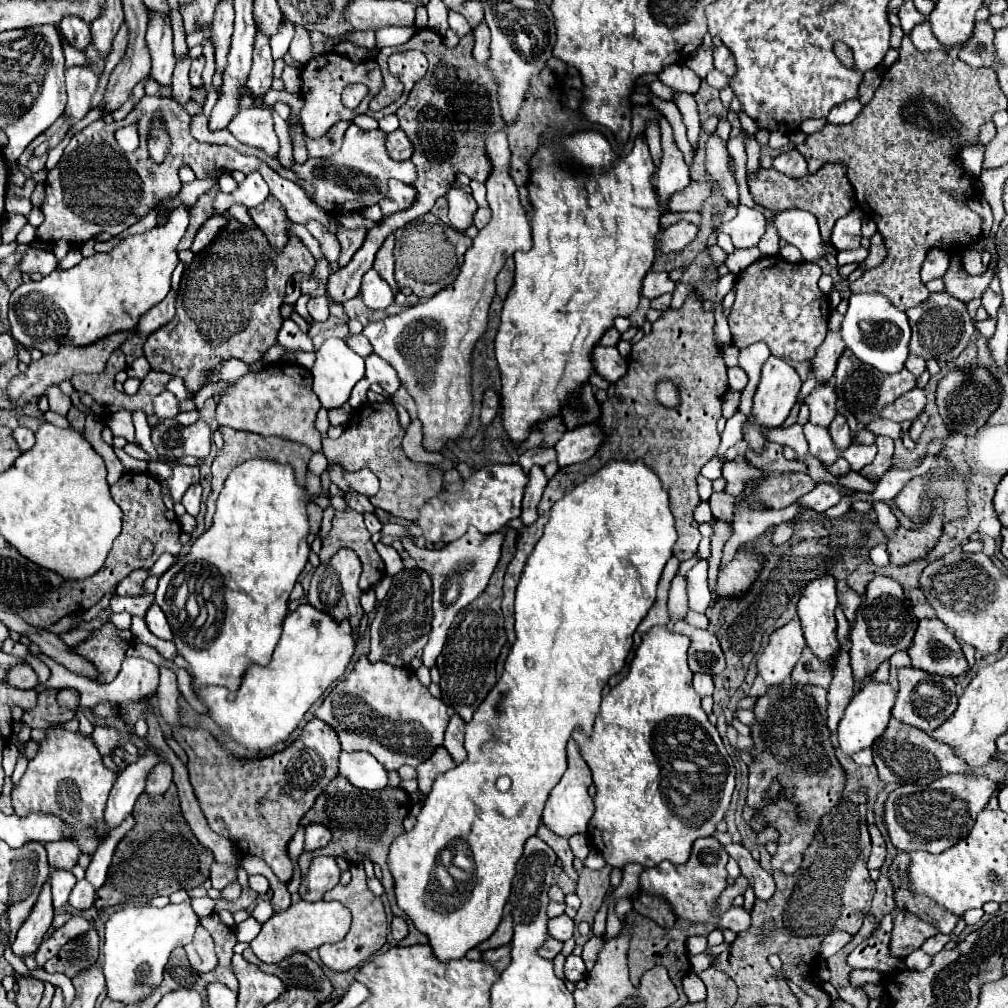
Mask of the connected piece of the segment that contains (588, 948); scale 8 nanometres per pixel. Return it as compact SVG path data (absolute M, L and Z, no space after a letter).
M594 936L584 945L581 957L584 960L588 972L593 969L597 960L598 953L603 944L603 937Z

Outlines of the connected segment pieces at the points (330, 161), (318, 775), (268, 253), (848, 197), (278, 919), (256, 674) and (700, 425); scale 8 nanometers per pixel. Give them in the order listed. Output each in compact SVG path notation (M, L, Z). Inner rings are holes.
M349 125L343 137L343 145L337 153L321 159L309 157L305 163L293 163L291 171L313 185L311 201L325 209L331 215L339 215L341 211L357 213L369 205L379 203L379 199L387 193L387 181L399 179L403 183L415 181L415 165L411 161L393 161L383 145L385 133L381 129L375 131L363 131L357 125Z
M163 667L161 685L157 687L159 709L163 719L171 725L173 737L189 757L191 785L209 827L233 841L243 857L261 857L281 883L289 883L293 865L287 855L287 845L301 827L301 817L313 807L323 787L337 775L341 745L335 731L327 723L311 719L299 739L287 749L257 761L237 761L217 745L209 731L189 729L181 723L179 697L175 673Z
M229 217L227 227L183 271L175 317L145 339L143 353L151 369L181 377L187 391L193 393L201 389L201 375L223 359L239 357L245 363L259 361L277 341L283 323L281 305L285 285L297 271L313 271L313 255L299 237L289 235L287 245L275 249L259 227L241 229L241 223Z
M825 163L815 175L807 175L803 179L791 179L787 175L781 175L773 169L761 169L755 177L747 179L749 191L755 197L757 203L761 203L769 211L785 211L785 209L805 209L817 217L821 237L829 243L831 229L835 221L843 215L847 215L855 207L853 199L853 187L847 179L847 171L843 163Z
M301 899L297 903L291 903L285 911L275 913L267 923L263 923L261 933L251 941L251 949L265 963L279 963L293 953L309 953L311 949L319 949L325 943L341 941L349 931L349 923L351 913L341 903L327 903L323 899L307 903Z
M299 605L297 611L289 613L283 621L283 633L279 639L279 645L275 647L275 653L269 661L269 665L257 665L251 663L241 679L241 687L237 687L235 697L229 699L227 687L197 687L195 695L207 705L209 717L221 727L221 731L231 737L237 745L251 749L251 751L263 751L269 749L281 741L285 741L291 731L299 725L303 715L309 711L309 707L323 695L323 691L343 675L351 655L355 651L355 639L351 635L351 627L347 621L335 623L327 613L317 611L315 607Z
M691 293L681 309L667 309L653 323L651 333L633 345L627 375L615 383L615 393L601 405L603 415L599 419L599 429L605 435L603 445L591 459L559 469L549 481L537 507L537 521L519 531L517 553L507 567L503 591L517 587L523 565L543 535L543 525L549 521L551 505L565 493L573 491L587 475L599 471L609 459L645 459L645 463L659 473L663 487L669 491L671 513L679 533L673 553L683 561L695 555L701 541L701 533L693 523L693 509L699 503L695 477L701 467L717 453L717 421L721 419L721 397L729 389L725 373L727 367L715 341L713 325L713 313L705 311L703 303L695 297L695 293ZM661 379L671 379L681 389L681 403L675 409L667 409L655 399L655 385Z

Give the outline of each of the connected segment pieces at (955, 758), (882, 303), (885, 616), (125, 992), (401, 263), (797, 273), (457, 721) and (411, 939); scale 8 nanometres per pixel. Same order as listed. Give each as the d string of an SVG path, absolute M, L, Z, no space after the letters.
M895 717L889 721L889 727L873 743L871 749L873 749L875 767L879 771L879 779L885 781L885 783L899 783L899 785L923 783L923 785L927 785L927 783L933 783L939 777L953 775L953 773L975 775L975 771L971 767L967 767L967 763L963 763L959 759L959 755L955 755L953 747L947 747L947 745L939 743L929 733L919 731L917 727L911 727L903 721L897 721Z
M863 293L851 295L849 309L841 323L841 337L845 347L853 351L853 355L865 365L875 367L881 373L897 373L903 369L903 363L909 355L907 345L911 339L911 327L907 315L899 311L885 295L879 293Z
M885 575L875 577L865 591L865 603L859 605L855 613L855 623L851 629L851 669L855 679L855 693L861 689L867 675L875 673L877 667L887 661L893 653L903 651L911 645L917 631L917 617L913 615L913 605L905 597L901 585Z
M189 901L179 905L165 905L163 909L151 905L123 907L115 911L105 923L105 979L107 979L107 997L111 1001L121 1001L123 1005L135 1005L145 1001L159 981L163 981L163 971L167 959L175 947L187 945L193 939L199 917L191 909Z
M426 213L411 223L395 231L395 281L399 289L411 287L419 299L427 299L437 295L443 287L449 287L459 273L459 265L463 261L465 251L471 247L471 237L459 233L443 223L429 223L441 221L433 214Z
M781 255L761 257L741 271L733 287L735 303L727 317L735 347L745 349L755 341L765 341L775 357L793 361L811 359L825 339L827 315L831 313L829 297L817 287L819 277L821 267L817 263L789 263Z
M453 715L451 721L449 721L449 727L445 731L445 743L443 747L449 751L451 759L455 761L455 765L463 763L465 761L465 747L463 747L463 729L465 729L465 723L459 715Z
M412 922L409 924L409 933L405 939L398 943L399 946L411 946L417 943L428 944L427 936L418 931Z

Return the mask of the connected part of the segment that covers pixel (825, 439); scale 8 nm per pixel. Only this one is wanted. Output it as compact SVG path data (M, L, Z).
M811 423L805 425L805 439L809 443L809 451L813 457L821 459L823 465L833 465L835 459L839 457L837 449L833 447L833 441L831 441L831 435L827 429L823 427L815 427Z

